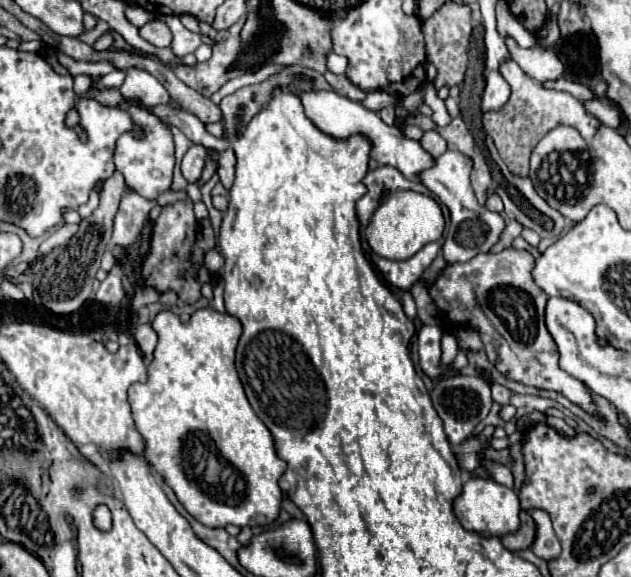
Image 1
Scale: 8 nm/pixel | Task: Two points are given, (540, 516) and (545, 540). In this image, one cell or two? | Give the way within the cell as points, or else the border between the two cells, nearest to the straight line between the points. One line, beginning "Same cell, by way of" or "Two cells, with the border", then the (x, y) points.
Same cell, by way of (546, 528)

